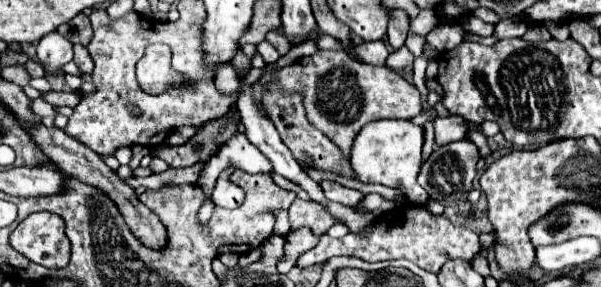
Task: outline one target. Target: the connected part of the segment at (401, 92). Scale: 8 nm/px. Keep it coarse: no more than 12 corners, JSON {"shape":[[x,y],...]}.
{"shape":[[317,51],[253,83],[301,93],[307,119],[349,159],[377,119],[413,119],[421,93],[389,67]]}

